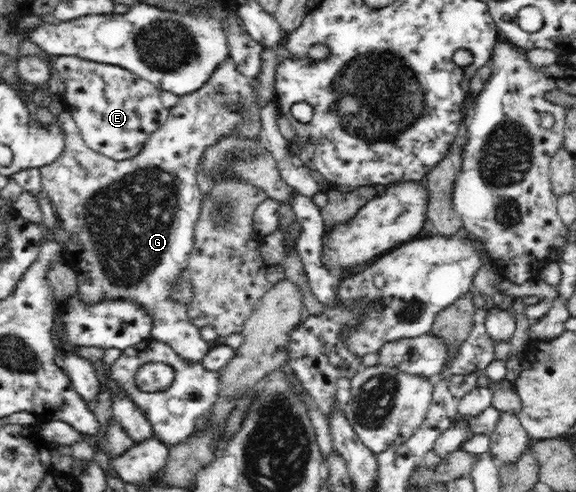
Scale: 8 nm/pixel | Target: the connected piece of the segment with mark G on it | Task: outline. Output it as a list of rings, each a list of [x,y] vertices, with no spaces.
[[[230,59],[218,64],[201,89],[179,96],[177,105],[169,108],[167,121],[149,135],[140,153],[123,161],[115,161],[87,147],[77,123],[64,110],[57,117],[65,140],[62,154],[53,163],[40,167],[42,189],[69,238],[62,256],[67,265],[76,271],[80,300],[91,305],[118,299],[137,299],[137,304],[141,303],[146,311],[153,311],[152,319],[157,319],[157,323],[152,323],[153,335],[148,335],[148,339],[170,345],[185,362],[201,362],[210,350],[209,342],[200,334],[200,328],[191,323],[186,307],[169,299],[169,283],[173,283],[177,275],[182,275],[181,271],[186,273],[195,245],[195,226],[203,200],[195,180],[195,167],[207,145],[216,144],[230,133],[243,139],[263,139],[262,105],[255,87],[250,83],[251,79],[239,73]]]

